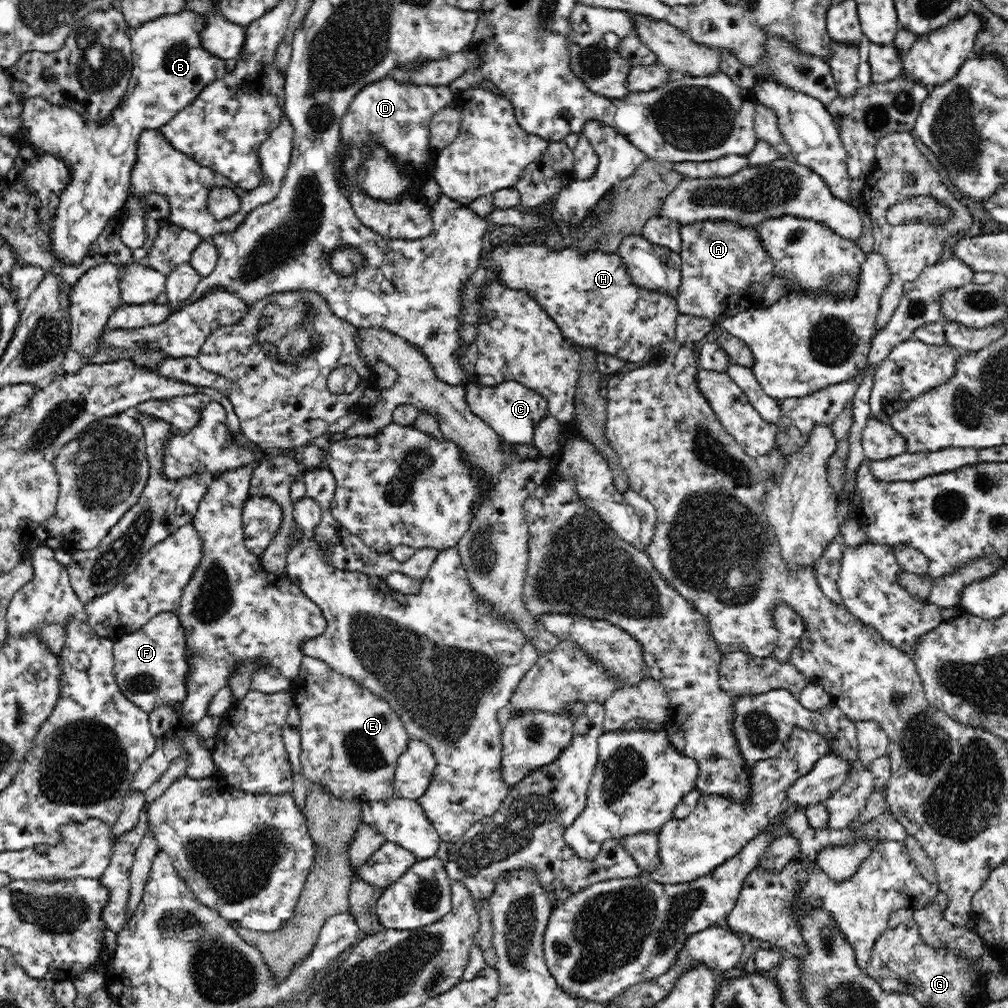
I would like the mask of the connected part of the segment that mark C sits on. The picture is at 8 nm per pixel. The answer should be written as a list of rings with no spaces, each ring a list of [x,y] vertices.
[[[509,381],[495,386],[468,383],[464,387],[466,402],[472,413],[488,423],[508,444],[530,444],[536,424],[549,415],[544,397],[535,390]]]

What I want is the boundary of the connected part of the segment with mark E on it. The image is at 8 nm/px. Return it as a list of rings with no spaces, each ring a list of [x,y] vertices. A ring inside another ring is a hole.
[[[306,655],[302,658],[298,674],[290,680],[288,691],[292,697],[292,702],[296,705],[296,711],[298,711],[300,718],[301,752],[299,760],[301,763],[301,772],[307,779],[308,784],[321,784],[324,790],[328,791],[328,794],[335,796],[335,798],[356,800],[360,802],[360,804],[394,797],[395,768],[398,758],[407,750],[410,735],[408,735],[408,732],[404,729],[404,723],[402,723],[400,717],[397,716],[396,711],[389,705],[389,702],[386,702],[383,698],[377,696],[377,694],[370,692],[370,690],[362,686],[359,682],[338,673],[324,661]]]

